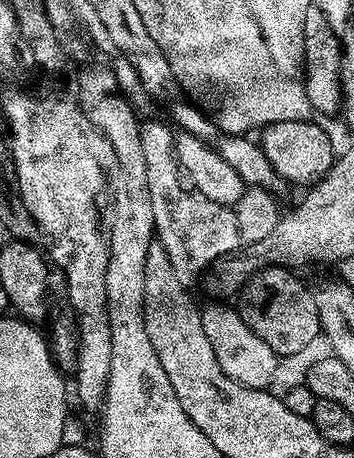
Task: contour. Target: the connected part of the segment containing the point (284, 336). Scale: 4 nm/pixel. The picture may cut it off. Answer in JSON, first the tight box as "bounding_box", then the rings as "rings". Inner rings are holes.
{"bounding_box":[237,267,320,357],"rings":[[[267,267],[255,274],[238,296],[237,310],[249,329],[269,345],[276,355],[286,357],[303,351],[315,338],[320,338],[318,307],[313,291],[298,279],[294,270],[286,267]]]}

